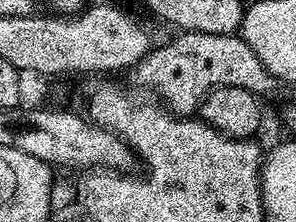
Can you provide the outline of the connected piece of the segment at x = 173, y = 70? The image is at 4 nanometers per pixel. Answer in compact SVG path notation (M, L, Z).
M186 31L175 36L179 37L165 42L160 49L158 46L152 48L150 53L146 53L133 66L133 73L135 73L136 83L141 88L156 89L160 93L158 96L161 98L162 104L179 117L192 116L202 106L204 98L223 85L241 87L256 95L264 95L263 93L269 92L271 88L276 88L275 78L261 63L261 59L257 59L253 47L249 47L249 43L245 43L242 36L235 33L188 33Z

